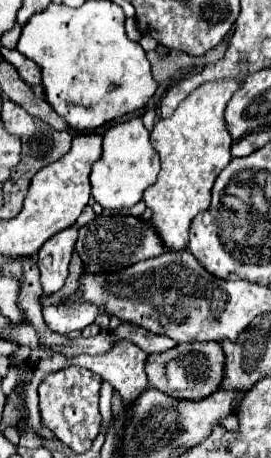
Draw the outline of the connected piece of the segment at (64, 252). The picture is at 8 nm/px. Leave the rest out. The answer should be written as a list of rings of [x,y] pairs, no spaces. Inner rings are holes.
[[[67,227],[67,231],[51,237],[37,253],[37,263],[43,279],[43,293],[51,295],[59,291],[67,279],[67,267],[77,241],[79,227]]]

